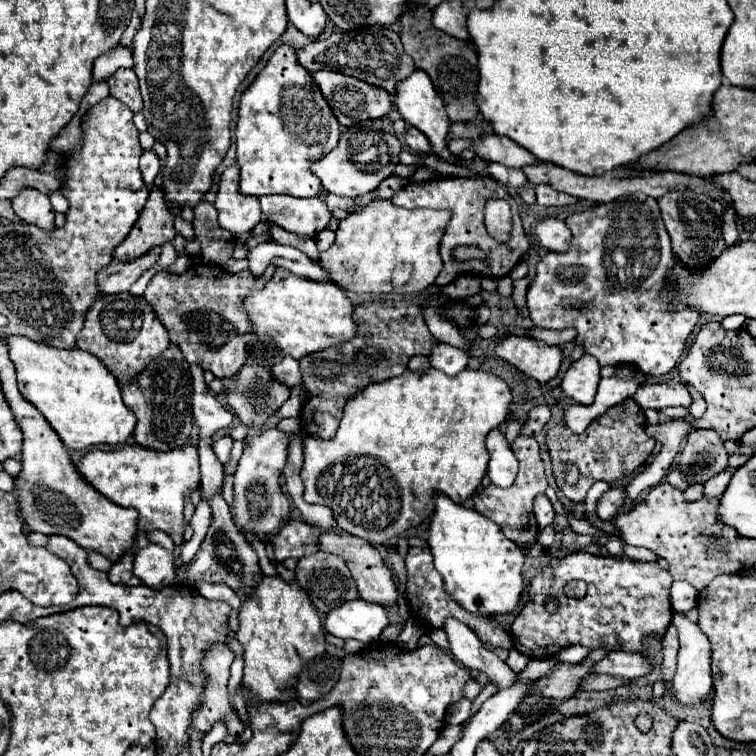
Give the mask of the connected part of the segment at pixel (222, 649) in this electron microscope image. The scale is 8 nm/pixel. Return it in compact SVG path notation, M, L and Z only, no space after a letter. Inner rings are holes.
M211 643L207 653L203 653L203 675L207 677L207 685L203 687L203 701L193 713L193 725L203 733L219 719L227 723L229 735L239 737L243 733L243 723L237 719L227 699L227 679L233 659L235 655L223 643Z

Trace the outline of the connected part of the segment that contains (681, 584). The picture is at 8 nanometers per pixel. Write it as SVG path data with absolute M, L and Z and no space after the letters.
M674 581L670 588L671 606L675 611L687 613L697 603L699 592L686 581Z

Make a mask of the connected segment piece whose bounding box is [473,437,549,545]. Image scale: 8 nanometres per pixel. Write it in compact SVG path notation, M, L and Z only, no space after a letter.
M517 437L513 441L511 449L513 449L513 453L519 461L519 473L517 473L515 483L507 489L499 489L495 485L479 489L473 495L473 503L475 503L475 509L479 513L489 517L491 521L495 521L503 529L505 537L509 537L517 545L531 545L537 539L537 521L535 521L535 515L533 515L533 499L539 493L545 493L549 483L547 483L547 477L545 477L545 467L543 467L539 443L533 437Z

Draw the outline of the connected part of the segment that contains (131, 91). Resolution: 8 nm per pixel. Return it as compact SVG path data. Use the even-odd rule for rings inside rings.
M119 69L111 79L107 79L111 95L125 103L133 113L143 109L143 99L139 93L139 81L133 69Z

